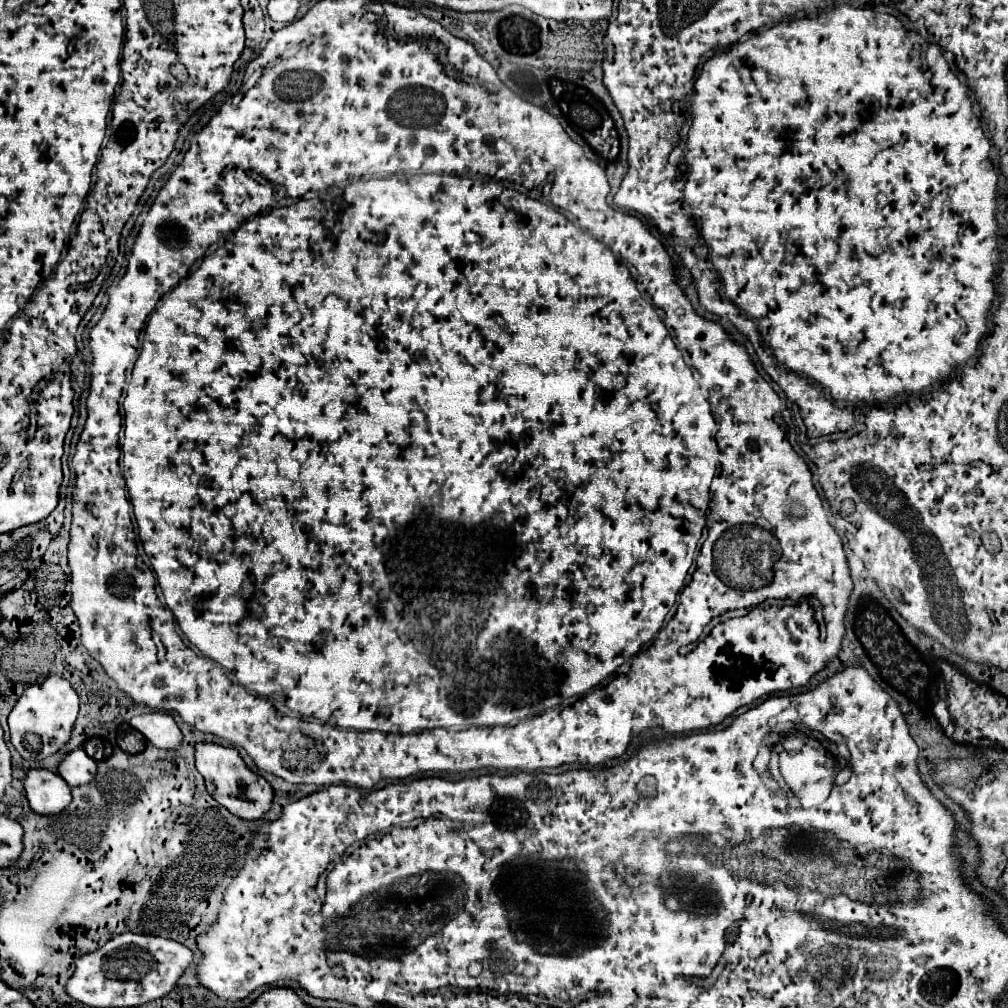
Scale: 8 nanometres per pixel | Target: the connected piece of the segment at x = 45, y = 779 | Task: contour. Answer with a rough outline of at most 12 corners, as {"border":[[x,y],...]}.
{"border":[[30,769],[24,781],[36,815],[62,813],[70,801],[64,779]]}

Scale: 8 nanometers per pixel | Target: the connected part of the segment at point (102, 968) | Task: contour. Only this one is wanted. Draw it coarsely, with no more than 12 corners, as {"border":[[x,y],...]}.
{"border":[[122,933],[76,963],[88,1007],[168,995],[192,961],[172,939]]}

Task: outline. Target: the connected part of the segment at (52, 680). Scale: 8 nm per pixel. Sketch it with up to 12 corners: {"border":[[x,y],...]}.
{"border":[[50,675],[30,685],[8,715],[26,761],[72,739],[76,691]]}

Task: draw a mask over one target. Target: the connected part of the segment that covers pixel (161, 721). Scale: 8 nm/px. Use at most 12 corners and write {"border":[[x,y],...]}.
{"border":[[168,713],[132,717],[130,725],[160,749],[176,749],[182,731]]}

